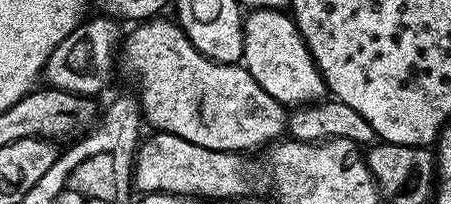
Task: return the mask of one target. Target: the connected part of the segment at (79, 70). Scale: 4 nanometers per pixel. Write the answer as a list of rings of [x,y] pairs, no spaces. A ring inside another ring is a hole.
[[[113,19],[90,20],[79,23],[72,34],[52,50],[48,62],[43,66],[40,76],[45,87],[55,88],[61,92],[73,92],[83,98],[98,98],[98,95],[110,84],[114,76],[116,49],[120,44],[119,25]],[[87,23],[87,24],[86,24]],[[115,24],[115,25],[114,25]]]

